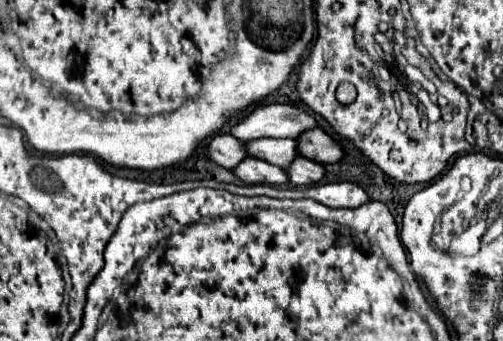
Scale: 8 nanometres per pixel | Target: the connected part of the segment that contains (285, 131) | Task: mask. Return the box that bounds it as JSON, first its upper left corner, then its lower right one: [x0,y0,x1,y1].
[231,105,315,141]

